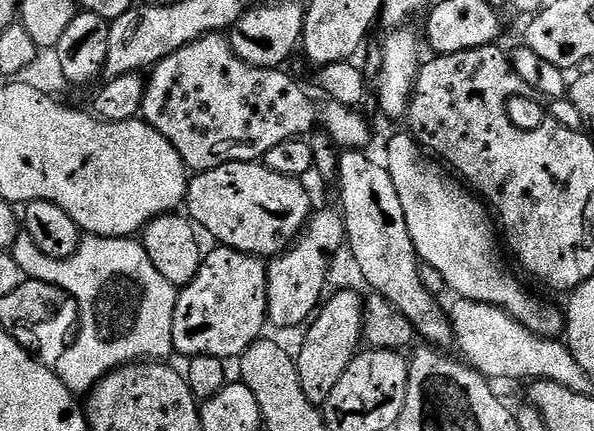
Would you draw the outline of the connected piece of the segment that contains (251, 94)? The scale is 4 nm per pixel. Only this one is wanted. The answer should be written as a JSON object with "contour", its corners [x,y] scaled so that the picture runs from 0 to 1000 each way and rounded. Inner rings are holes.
{"contour":[[[355,74],[259,148],[247,176],[236,267],[308,367],[320,401],[389,376],[433,376],[470,329],[498,325],[539,288],[574,348],[620,346],[628,306],[611,258],[551,239],[534,285],[534,241],[473,158],[423,153],[396,125],[384,81]]]}

